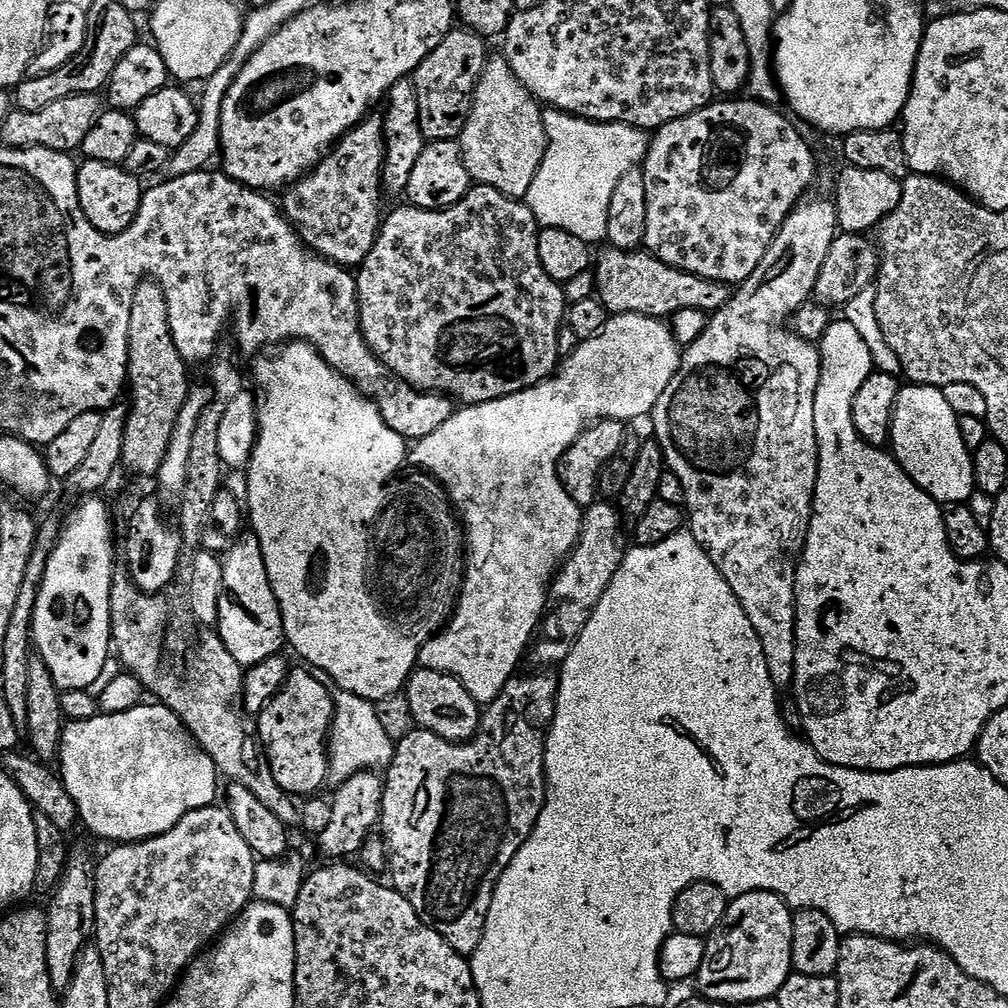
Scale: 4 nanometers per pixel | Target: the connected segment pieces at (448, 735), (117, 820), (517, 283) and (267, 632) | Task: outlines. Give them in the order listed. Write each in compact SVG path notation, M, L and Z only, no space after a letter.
M417 667L408 679L402 695L408 701L412 722L417 729L438 734L438 738L448 740L452 744L471 740L480 728L481 705L468 693L466 686L462 686L462 682L458 682L453 676Z
M141 702L124 713L97 714L86 722L65 723L61 734L60 751L58 755L58 775L64 781L66 790L70 790L70 798L74 798L76 815L81 825L85 824L100 840L116 840L117 845L139 844L141 840L149 840L158 834L166 834L166 830L173 828L188 812L213 807L216 800L216 780L218 773L214 762L200 749L199 744L183 724L180 723L178 714L174 714L165 704L159 702Z
M476 184L469 188L468 193L466 193L454 206L443 208L437 212L431 212L425 208L414 208L411 206L403 207L404 208L396 208L389 216L387 213L387 215L383 217L380 225L380 234L377 236L374 246L370 250L370 254L358 265L358 271L355 273L362 334L366 338L366 342L370 346L370 350L373 354L378 357L378 359L399 378L399 380L405 380L412 388L416 388L420 392L439 392L441 396L449 397L453 401L459 402L459 400L461 400L459 403L464 406L481 404L482 402L497 400L498 398L506 398L510 394L518 394L522 390L538 386L541 382L548 379L549 376L553 375L562 360L558 350L558 332L560 326L563 325L566 320L566 301L564 299L564 290L561 284L554 278L550 278L550 274L546 274L546 270L542 270L542 258L538 258L538 238L540 237L541 225L537 224L536 216L529 210L527 203L519 200L512 200L508 196L503 196L498 190L494 190L485 184Z
M244 534L233 540L228 551L223 553L220 565L224 589L218 602L218 635L226 650L230 650L234 662L247 670L258 662L266 662L266 658L277 655L283 649L280 647L285 647L286 637L278 598L272 589L260 543L254 534Z

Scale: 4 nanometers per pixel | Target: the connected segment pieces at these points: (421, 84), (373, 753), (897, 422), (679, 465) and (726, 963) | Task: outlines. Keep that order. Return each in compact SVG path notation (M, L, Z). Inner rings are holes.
M460 26L448 33L418 65L410 79L418 94L418 122L425 141L459 140L472 109L478 78L490 59L485 37Z
M333 689L332 726L328 742L328 780L334 786L356 773L384 770L393 760L395 743L378 721L375 705L340 689Z
M932 384L901 387L892 415L890 452L906 475L942 506L968 504L977 491L972 452L962 442L960 417L950 410L943 391Z
M805 199L797 204L788 215L786 222L780 227L780 232L772 239L772 244L766 250L766 258L758 262L758 270L750 274L744 283L733 291L732 300L722 306L722 310L711 313L706 330L702 330L702 338L698 342L687 345L680 357L680 365L670 378L670 386L662 390L662 398L650 413L654 439L660 444L664 455L667 471L676 475L680 488L684 491L683 503L686 505L686 520L694 539L706 550L706 554L718 566L722 578L734 590L742 610L746 610L746 618L750 618L750 626L758 634L758 642L762 642L762 654L766 654L766 666L770 670L770 678L777 690L791 689L796 679L796 566L800 555L804 553L804 543L808 537L808 527L812 517L812 499L816 497L818 482L818 438L814 430L814 394L818 388L820 377L820 350L817 345L806 342L801 336L789 330L786 325L796 315L803 304L813 299L818 274L822 274L822 266L826 262L826 254L830 254L830 246L838 235L836 223L836 205L831 199Z
M751 892L735 897L729 903L725 916L718 923L717 928L707 937L702 966L696 971L694 977L694 984L700 987L699 995L705 1000L714 1001L717 1006L724 1006L724 1004L743 1006L746 1002L776 996L780 987L786 982L786 978L793 973L793 915L793 909L789 908L788 903L773 892Z

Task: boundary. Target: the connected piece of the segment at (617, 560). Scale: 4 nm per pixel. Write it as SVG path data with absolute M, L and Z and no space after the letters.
M597 502L583 509L584 521L580 537L568 559L559 565L558 571L550 585L550 612L558 622L558 635L535 641L530 648L530 660L542 668L561 665L572 652L577 638L590 622L598 602L606 594L614 574L618 574L620 563L624 561L626 543L620 537L621 513L612 502Z

